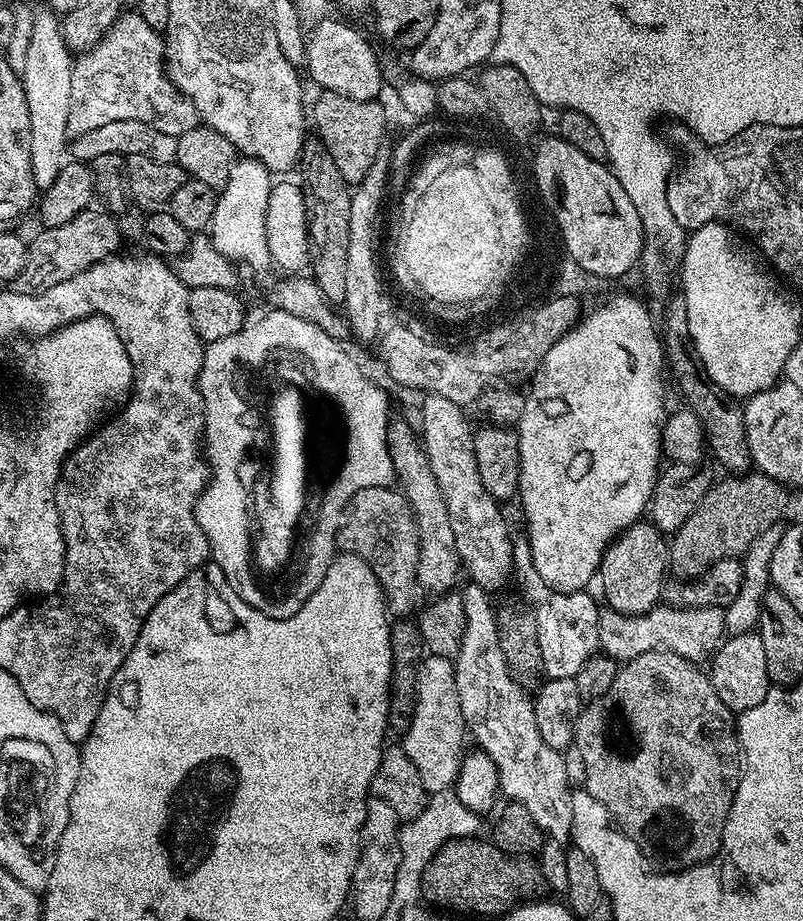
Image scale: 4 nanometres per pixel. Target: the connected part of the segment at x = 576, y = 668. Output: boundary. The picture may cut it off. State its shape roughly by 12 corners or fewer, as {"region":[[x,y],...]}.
{"region":[[587,591],[535,609],[549,680],[579,677],[600,648]]}

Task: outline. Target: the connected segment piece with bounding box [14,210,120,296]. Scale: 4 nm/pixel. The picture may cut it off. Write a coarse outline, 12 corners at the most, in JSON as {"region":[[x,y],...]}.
{"region":[[107,211],[40,230],[15,291],[37,296],[109,259],[120,228]]}

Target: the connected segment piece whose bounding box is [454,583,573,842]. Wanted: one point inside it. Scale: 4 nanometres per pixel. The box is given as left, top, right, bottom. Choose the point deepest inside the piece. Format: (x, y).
(495, 708)

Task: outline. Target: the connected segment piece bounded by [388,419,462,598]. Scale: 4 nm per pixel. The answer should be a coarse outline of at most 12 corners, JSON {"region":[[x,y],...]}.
{"region":[[388,426],[388,453],[420,539],[417,585],[443,597],[462,576],[450,514],[421,437]]}

